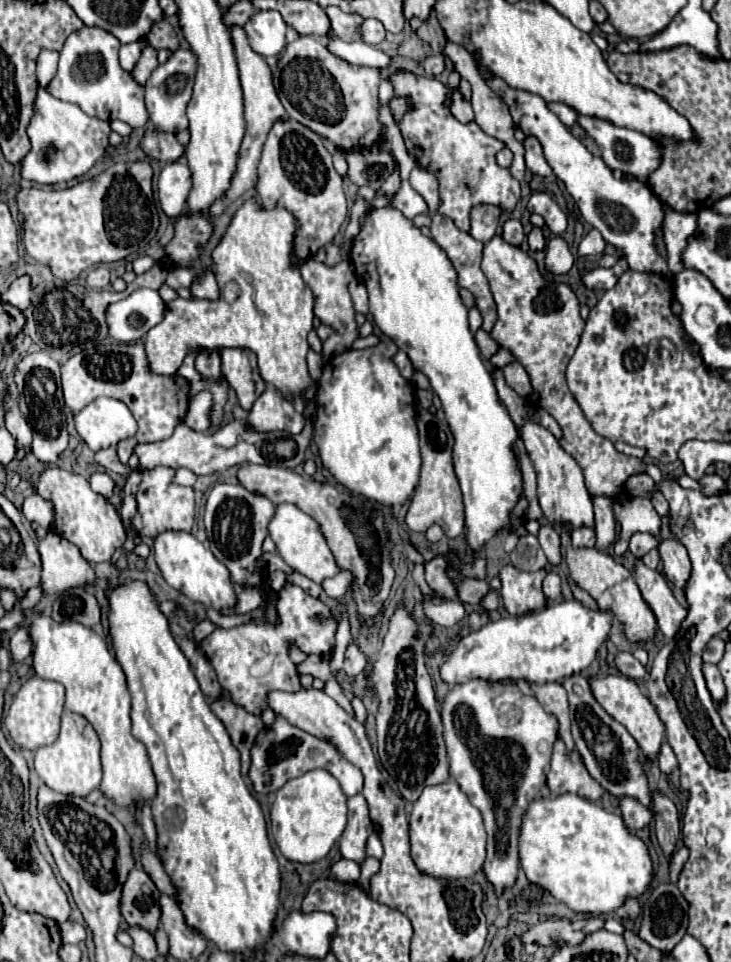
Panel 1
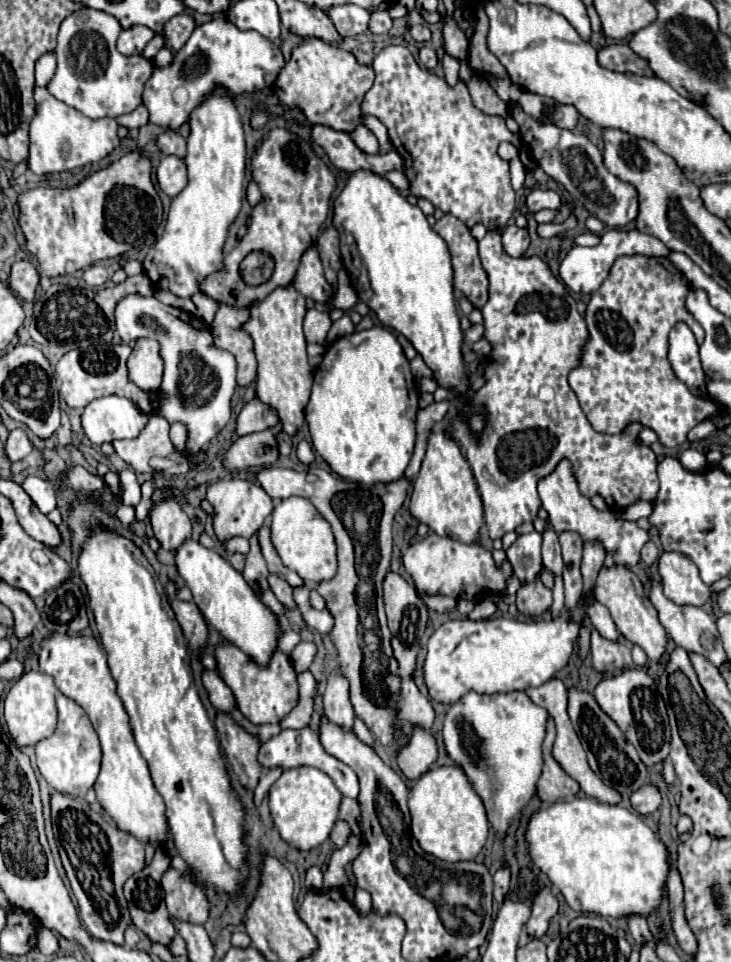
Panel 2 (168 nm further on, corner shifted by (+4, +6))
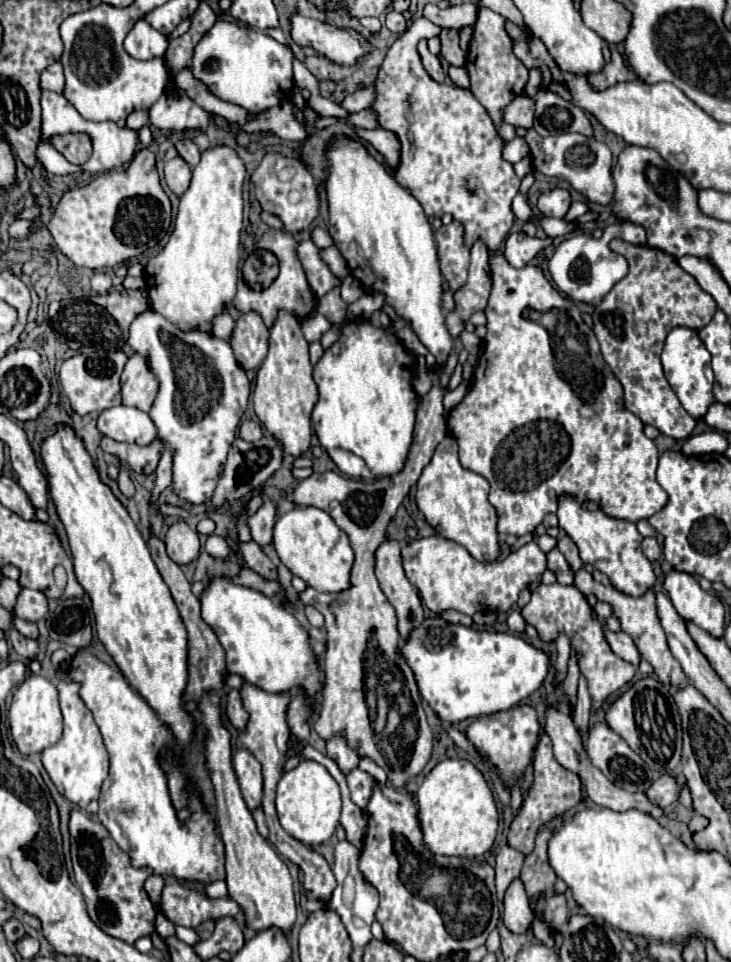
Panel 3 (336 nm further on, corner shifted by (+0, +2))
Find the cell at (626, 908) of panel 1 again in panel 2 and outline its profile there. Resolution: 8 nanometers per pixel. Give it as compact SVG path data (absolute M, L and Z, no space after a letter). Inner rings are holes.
M631 914L631 916L627 916L627 924L629 924L629 932L631 932L631 936L635 938L635 942L645 944L645 942L649 942L649 940L653 938L653 934L649 932L647 920L645 920L643 916Z

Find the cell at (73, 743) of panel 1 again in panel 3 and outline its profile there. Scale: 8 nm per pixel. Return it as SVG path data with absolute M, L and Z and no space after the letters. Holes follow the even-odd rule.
M57 680L61 712L63 712L63 736L57 744L41 752L41 760L49 778L57 786L59 794L63 794L69 802L77 804L79 808L85 808L91 800L99 798L101 784L107 778L107 770L109 770L109 756L107 756L107 748L103 744L99 728L89 708L79 696L79 688L81 688L79 682Z

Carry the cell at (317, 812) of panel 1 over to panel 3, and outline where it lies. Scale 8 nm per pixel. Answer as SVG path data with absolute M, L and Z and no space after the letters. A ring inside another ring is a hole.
M301 760L297 768L285 772L277 784L277 814L281 826L299 842L307 846L317 846L327 842L341 814L341 794L333 776L325 770L325 766L313 760Z

